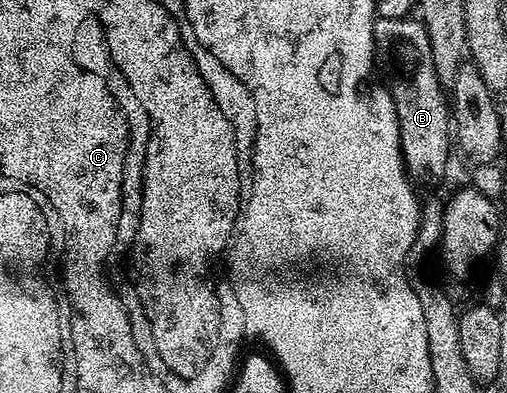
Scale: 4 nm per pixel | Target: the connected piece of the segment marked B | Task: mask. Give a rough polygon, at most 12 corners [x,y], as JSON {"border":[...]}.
{"border":[[417,17],[374,18],[410,180],[439,178],[451,103]]}

